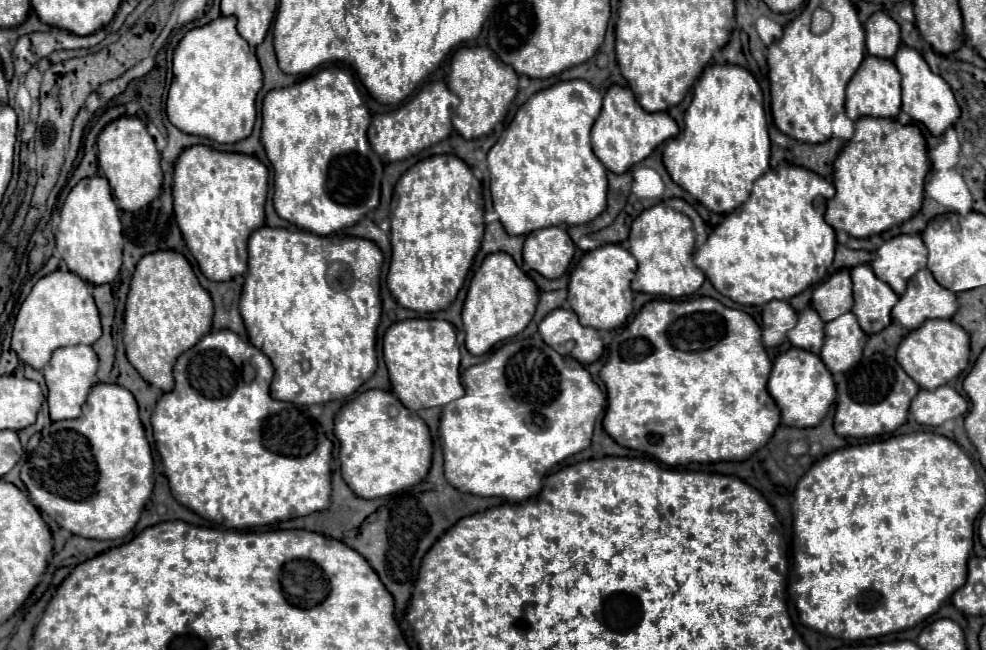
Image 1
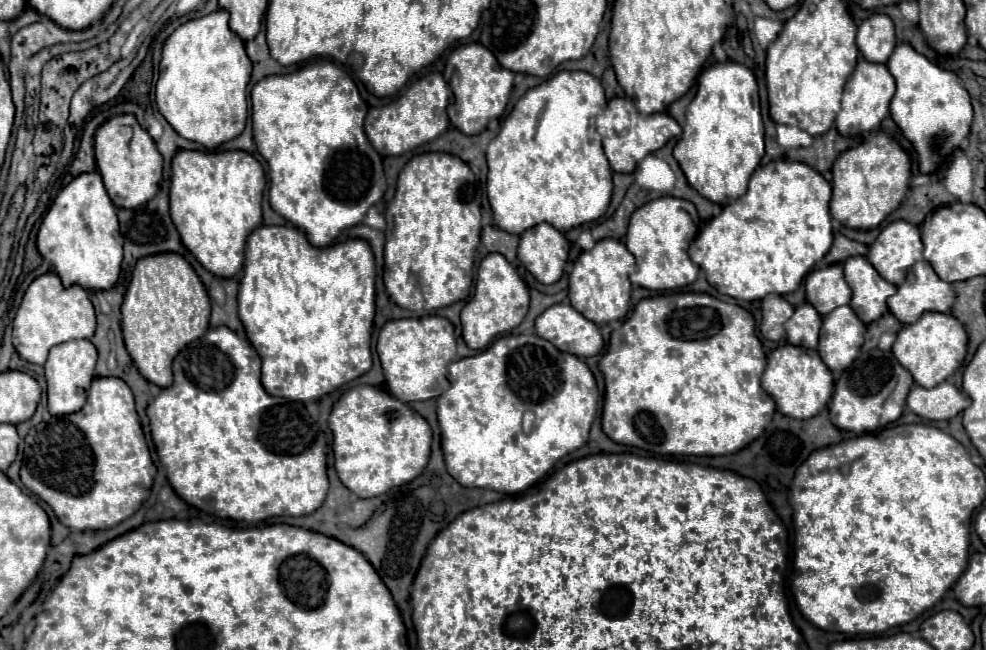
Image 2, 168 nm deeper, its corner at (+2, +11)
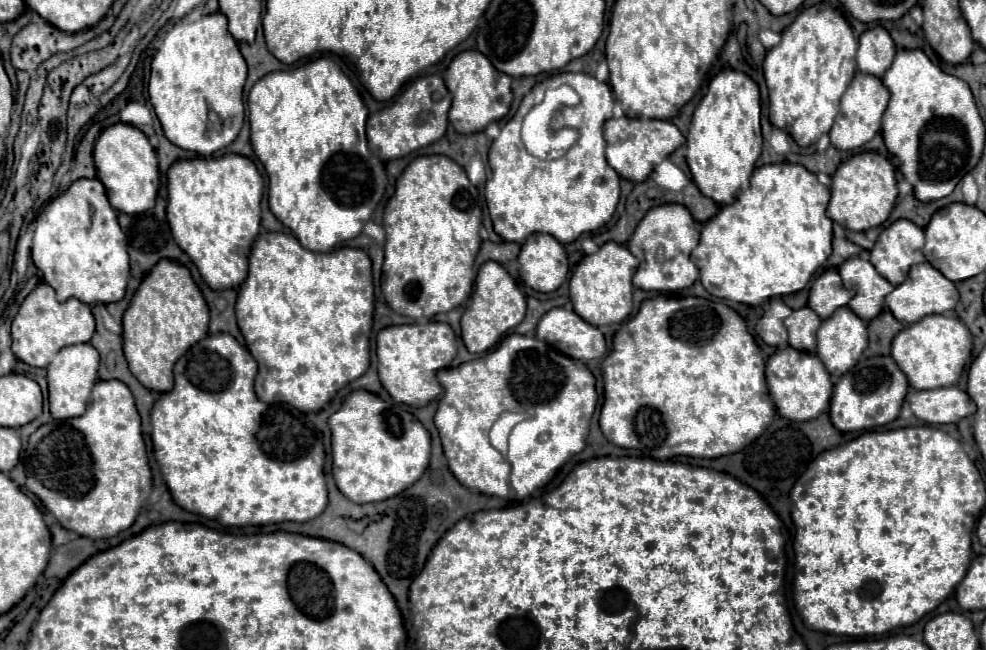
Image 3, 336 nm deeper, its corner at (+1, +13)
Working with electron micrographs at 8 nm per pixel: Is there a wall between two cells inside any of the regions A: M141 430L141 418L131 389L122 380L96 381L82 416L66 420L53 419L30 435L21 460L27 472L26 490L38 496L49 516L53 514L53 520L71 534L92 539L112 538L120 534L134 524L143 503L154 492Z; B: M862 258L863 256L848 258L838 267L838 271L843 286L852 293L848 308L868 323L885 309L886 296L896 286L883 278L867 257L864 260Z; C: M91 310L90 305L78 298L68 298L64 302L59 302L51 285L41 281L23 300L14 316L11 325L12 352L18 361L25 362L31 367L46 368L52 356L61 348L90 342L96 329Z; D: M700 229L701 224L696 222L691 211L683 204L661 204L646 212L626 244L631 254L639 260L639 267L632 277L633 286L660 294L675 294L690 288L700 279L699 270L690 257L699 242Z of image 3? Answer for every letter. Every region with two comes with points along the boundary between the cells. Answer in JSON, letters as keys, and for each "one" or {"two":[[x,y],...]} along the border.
{"A":"one","B":"one","C":"one","D":"one"}

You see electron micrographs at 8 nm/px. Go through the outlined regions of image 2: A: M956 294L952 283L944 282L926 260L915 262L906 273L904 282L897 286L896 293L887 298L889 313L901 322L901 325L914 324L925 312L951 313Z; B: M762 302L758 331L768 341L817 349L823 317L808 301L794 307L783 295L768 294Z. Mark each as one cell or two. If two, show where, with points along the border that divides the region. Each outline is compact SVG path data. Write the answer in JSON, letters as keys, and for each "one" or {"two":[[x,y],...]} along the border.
{"A":"one","B":{"two":[[795,307],[793,313],[784,323],[786,341]]}}

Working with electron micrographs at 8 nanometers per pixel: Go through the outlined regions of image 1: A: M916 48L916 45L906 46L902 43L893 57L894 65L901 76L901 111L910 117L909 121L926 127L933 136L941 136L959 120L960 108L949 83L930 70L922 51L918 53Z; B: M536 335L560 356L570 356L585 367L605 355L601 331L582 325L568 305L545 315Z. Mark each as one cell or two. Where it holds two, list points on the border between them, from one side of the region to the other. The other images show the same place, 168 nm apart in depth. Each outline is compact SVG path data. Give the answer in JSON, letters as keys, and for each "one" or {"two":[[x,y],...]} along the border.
{"A":"one","B":"one"}

